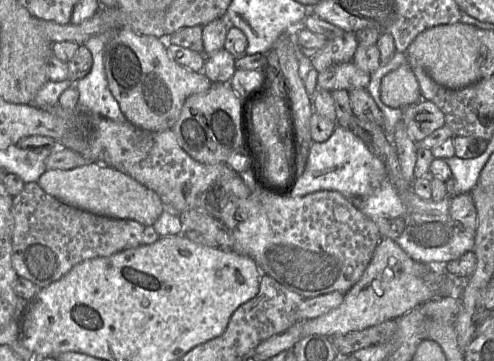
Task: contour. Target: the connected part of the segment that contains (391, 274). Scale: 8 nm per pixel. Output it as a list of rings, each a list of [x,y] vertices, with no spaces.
[[[380,237],[379,243],[367,268],[360,279],[347,293],[345,293],[342,303],[324,315],[297,322],[299,324],[299,334],[302,337],[309,335],[333,336],[361,330],[388,319],[399,319],[402,315],[422,303],[434,298],[444,297],[438,296],[438,290],[434,282],[436,276],[440,277],[438,271],[433,271],[429,269],[426,264],[411,259],[390,238]]]

